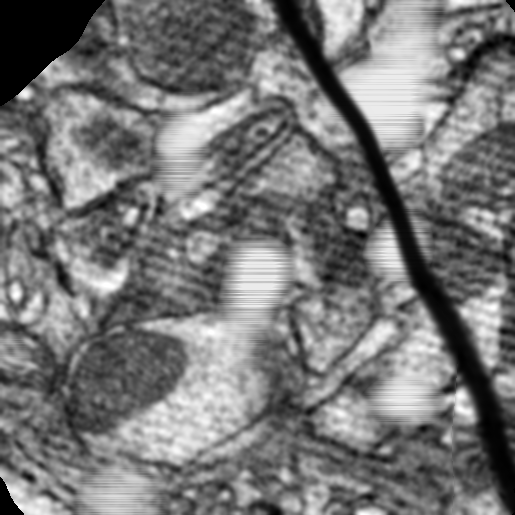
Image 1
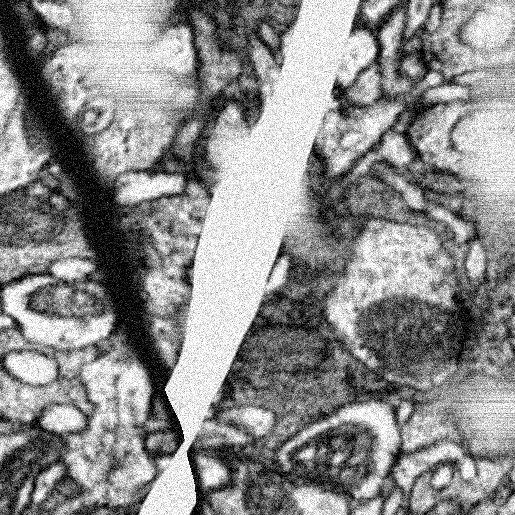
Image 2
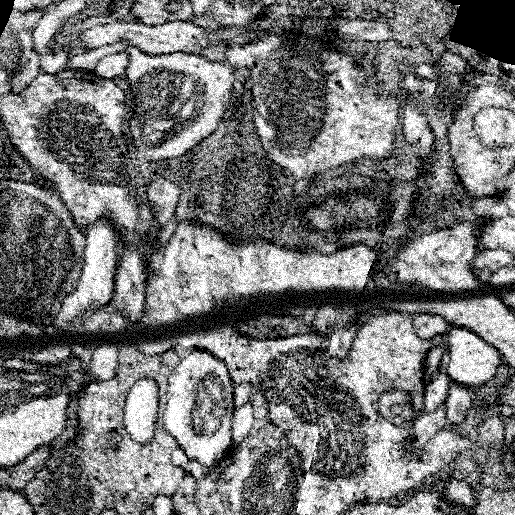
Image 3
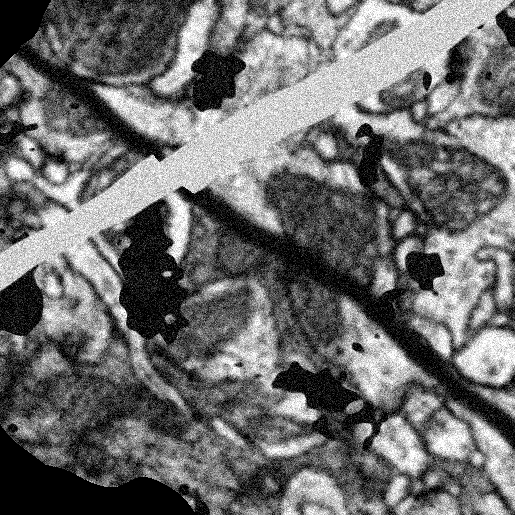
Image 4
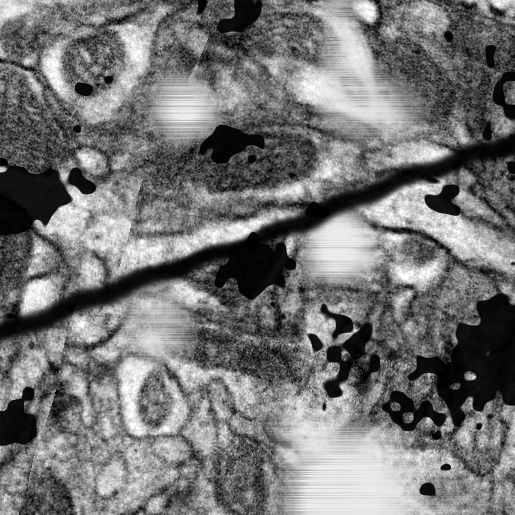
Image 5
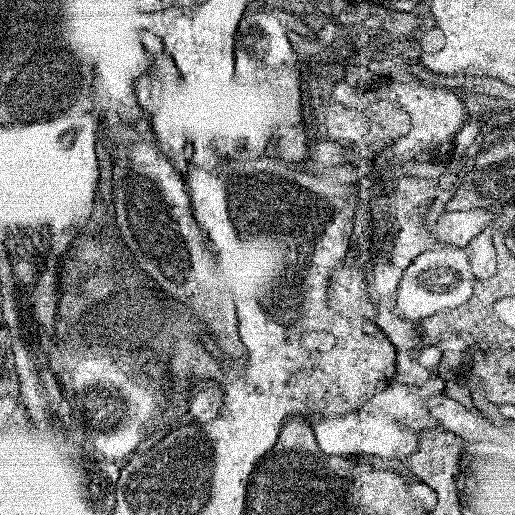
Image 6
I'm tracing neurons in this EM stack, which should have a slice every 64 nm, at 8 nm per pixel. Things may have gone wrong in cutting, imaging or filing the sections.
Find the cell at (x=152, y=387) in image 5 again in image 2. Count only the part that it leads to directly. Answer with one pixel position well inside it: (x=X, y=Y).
(x=73, y=315)

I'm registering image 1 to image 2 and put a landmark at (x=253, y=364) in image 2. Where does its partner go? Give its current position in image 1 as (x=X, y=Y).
(x=237, y=244)

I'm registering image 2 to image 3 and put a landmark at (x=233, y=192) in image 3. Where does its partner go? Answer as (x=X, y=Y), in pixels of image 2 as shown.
(x=296, y=366)

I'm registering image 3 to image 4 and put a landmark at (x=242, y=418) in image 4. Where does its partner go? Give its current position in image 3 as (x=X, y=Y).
(x=394, y=79)

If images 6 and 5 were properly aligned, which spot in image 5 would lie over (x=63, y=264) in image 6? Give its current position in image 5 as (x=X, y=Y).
(x=230, y=64)

